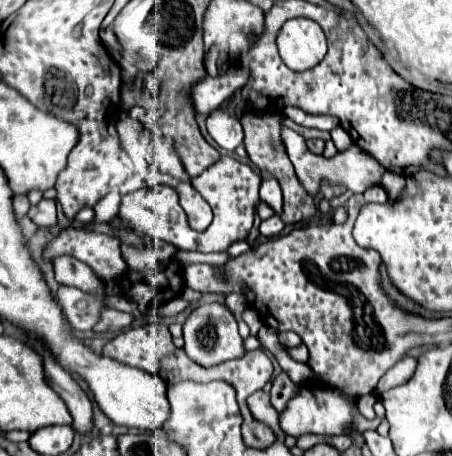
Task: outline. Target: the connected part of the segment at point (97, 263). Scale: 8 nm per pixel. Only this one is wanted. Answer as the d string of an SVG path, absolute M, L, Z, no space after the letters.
M67 227L59 231L43 249L43 259L53 261L55 257L71 255L93 269L101 281L111 281L127 271L127 263L121 255L119 239Z

